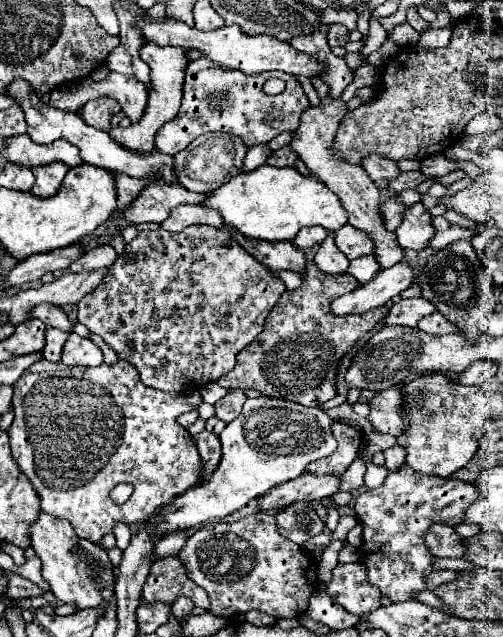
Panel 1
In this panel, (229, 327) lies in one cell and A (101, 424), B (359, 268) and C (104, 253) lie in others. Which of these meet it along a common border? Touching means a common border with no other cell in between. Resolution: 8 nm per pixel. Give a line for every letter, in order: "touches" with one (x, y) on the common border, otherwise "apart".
A: touches (147, 384)
B: apart
C: touches (113, 260)

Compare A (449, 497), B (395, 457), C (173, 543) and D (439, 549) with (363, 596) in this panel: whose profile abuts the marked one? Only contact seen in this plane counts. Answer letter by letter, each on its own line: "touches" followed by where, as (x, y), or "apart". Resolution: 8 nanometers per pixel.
A: touches (368, 581)
B: apart
C: apart
D: apart

